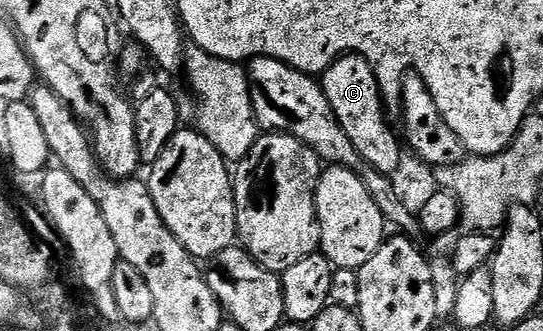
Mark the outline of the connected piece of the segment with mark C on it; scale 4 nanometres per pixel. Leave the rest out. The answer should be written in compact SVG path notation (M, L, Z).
M346 54L343 58L337 58L324 71L319 83L324 90L326 100L330 100L330 108L334 112L342 132L346 132L346 136L350 138L350 144L354 144L354 148L358 148L358 156L362 156L362 160L366 160L366 164L370 164L370 168L391 176L399 167L402 157L400 148L402 149L402 146L400 142L399 144L396 143L395 136L388 131L388 122L384 119L386 107L383 98L380 96L380 85L370 68L370 64L361 54Z

